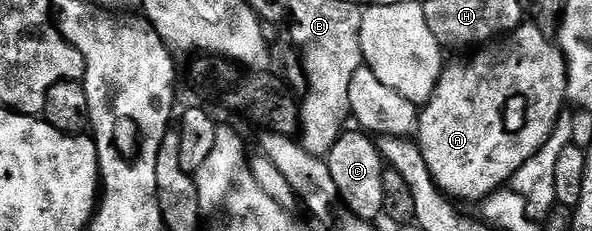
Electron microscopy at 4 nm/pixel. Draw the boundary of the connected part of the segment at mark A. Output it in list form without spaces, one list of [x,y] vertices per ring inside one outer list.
[[[535,22],[521,24],[504,42],[501,48],[488,46],[477,51],[473,60],[464,60],[461,64],[449,63],[434,94],[420,112],[418,143],[426,158],[426,166],[436,187],[453,201],[483,202],[501,191],[518,169],[530,162],[538,150],[542,150],[565,111],[568,64],[559,47],[542,34]]]

